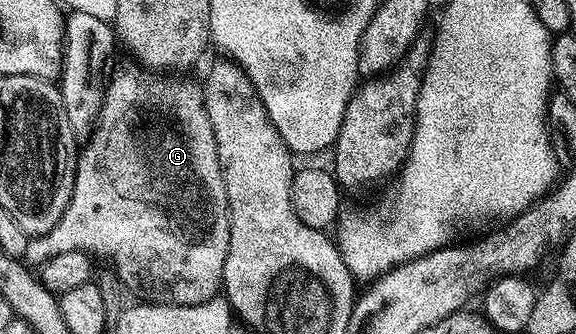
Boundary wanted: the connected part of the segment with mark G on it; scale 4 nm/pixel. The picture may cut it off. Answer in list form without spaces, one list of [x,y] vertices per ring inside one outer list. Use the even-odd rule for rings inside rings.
[[[144,65],[124,67],[121,71],[113,70],[104,88],[104,104],[100,114],[96,116],[94,126],[87,136],[88,144],[81,146],[76,161],[76,180],[74,193],[70,197],[70,205],[62,213],[62,217],[46,233],[31,236],[26,245],[24,259],[29,264],[39,265],[50,257],[58,257],[58,253],[74,253],[83,251],[93,260],[109,259],[116,275],[128,294],[136,301],[148,305],[198,305],[207,299],[217,298],[224,281],[226,265],[226,249],[230,249],[230,217],[228,216],[228,198],[226,185],[222,181],[222,169],[218,161],[218,145],[214,141],[214,129],[210,123],[210,113],[206,111],[204,88],[199,82],[187,79],[184,73],[165,73],[160,69],[149,69]]]

